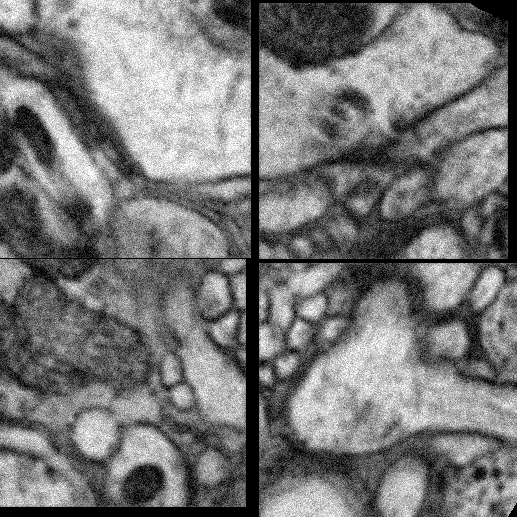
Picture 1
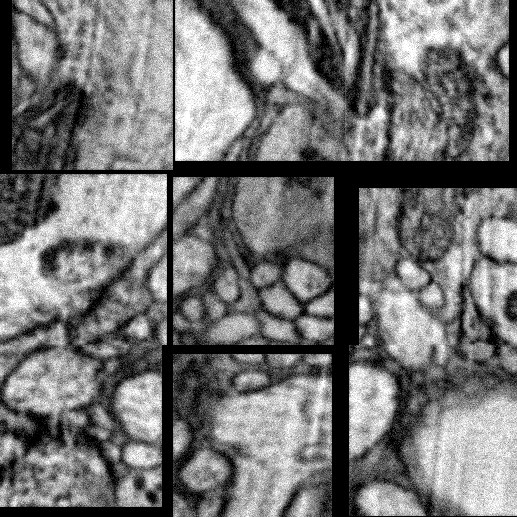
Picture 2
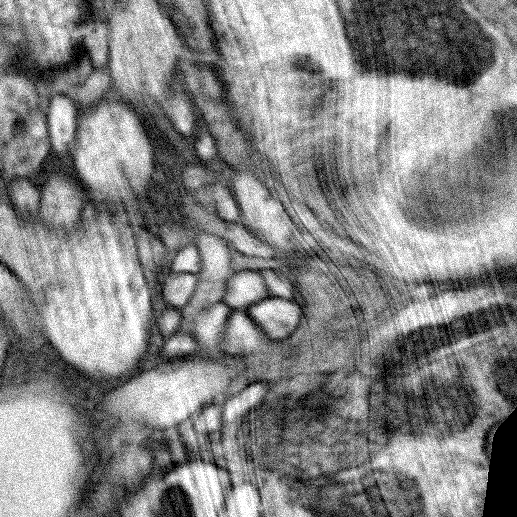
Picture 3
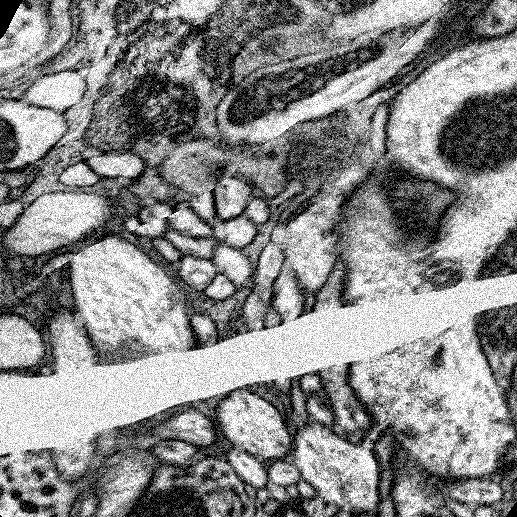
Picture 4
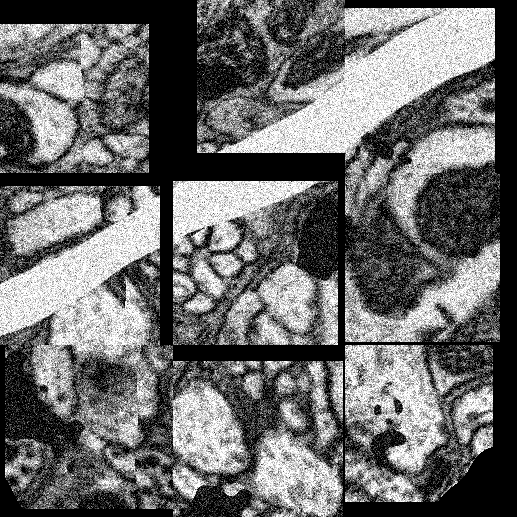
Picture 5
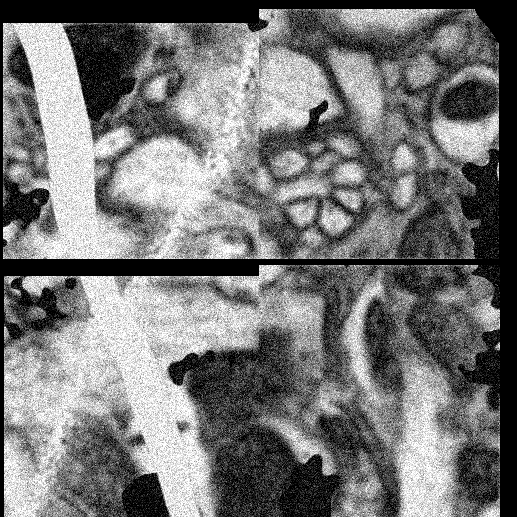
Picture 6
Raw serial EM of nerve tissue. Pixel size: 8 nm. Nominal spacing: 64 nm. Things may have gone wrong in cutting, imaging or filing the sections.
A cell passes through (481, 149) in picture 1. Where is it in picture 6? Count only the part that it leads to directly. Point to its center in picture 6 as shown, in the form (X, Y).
(58, 252)

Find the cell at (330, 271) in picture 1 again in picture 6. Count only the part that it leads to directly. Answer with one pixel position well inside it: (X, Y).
(313, 183)

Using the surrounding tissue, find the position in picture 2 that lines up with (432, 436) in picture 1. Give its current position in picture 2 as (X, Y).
(297, 497)

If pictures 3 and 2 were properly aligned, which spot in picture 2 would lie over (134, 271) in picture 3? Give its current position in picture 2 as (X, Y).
(272, 393)

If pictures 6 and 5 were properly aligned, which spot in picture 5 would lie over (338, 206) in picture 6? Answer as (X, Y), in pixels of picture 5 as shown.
(211, 236)

